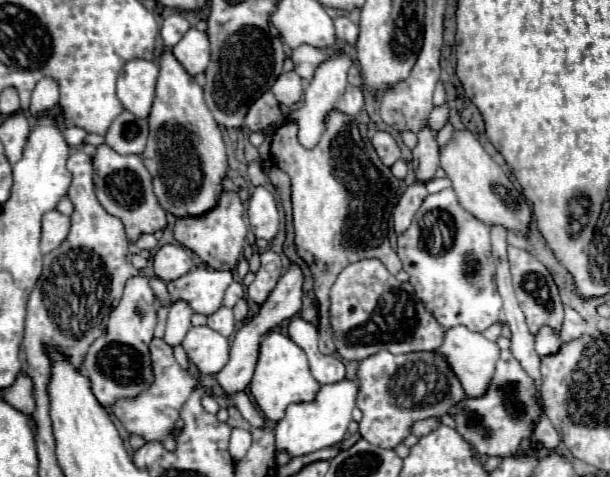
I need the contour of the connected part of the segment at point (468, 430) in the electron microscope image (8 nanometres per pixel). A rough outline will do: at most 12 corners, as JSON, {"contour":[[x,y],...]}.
{"contour":[[510,350],[450,414],[480,456],[516,454],[542,406]]}

